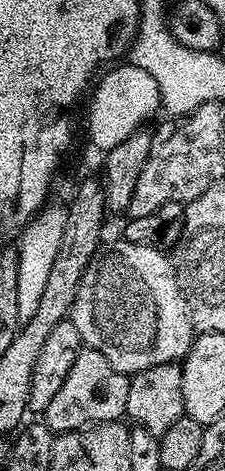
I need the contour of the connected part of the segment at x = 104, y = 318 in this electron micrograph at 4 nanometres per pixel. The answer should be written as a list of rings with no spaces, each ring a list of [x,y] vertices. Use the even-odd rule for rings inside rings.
[[[123,239],[112,241],[109,245],[108,242],[101,244],[90,259],[82,275],[82,283],[78,283],[78,295],[74,299],[70,319],[74,327],[78,327],[78,335],[87,348],[97,349],[106,355],[106,359],[110,359],[110,367],[129,375],[158,367],[162,363],[183,362],[194,336],[188,304],[176,278],[173,258],[165,250]]]

